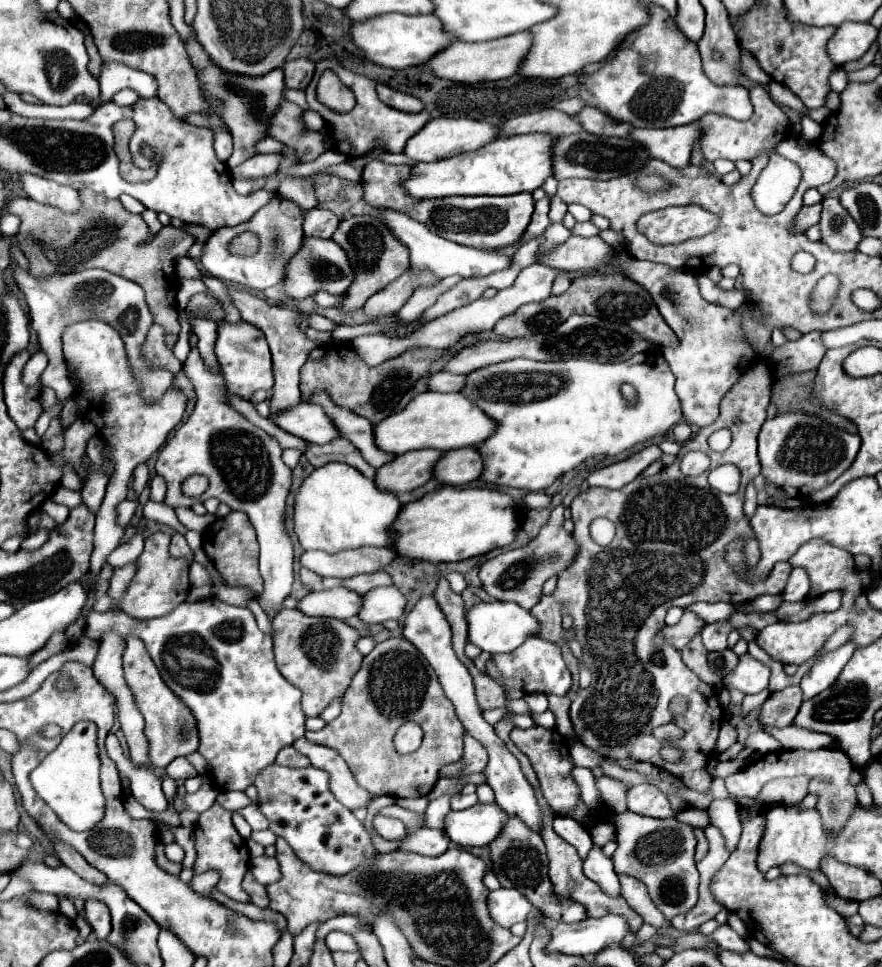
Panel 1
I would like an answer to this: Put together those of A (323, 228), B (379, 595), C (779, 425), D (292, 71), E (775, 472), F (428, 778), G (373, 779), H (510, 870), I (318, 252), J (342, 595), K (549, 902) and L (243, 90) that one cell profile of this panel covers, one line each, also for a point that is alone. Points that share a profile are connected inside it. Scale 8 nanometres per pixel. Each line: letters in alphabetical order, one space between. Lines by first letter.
A
B
C E
D
F G
H K
I
J
L

